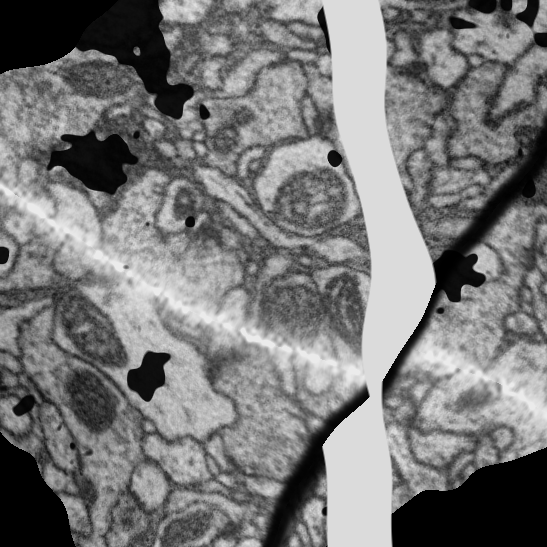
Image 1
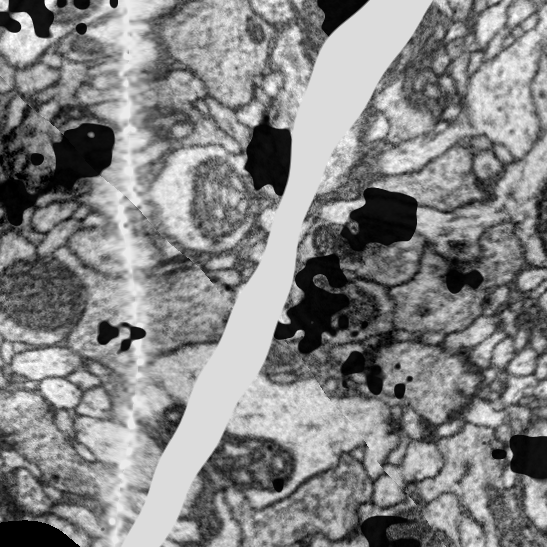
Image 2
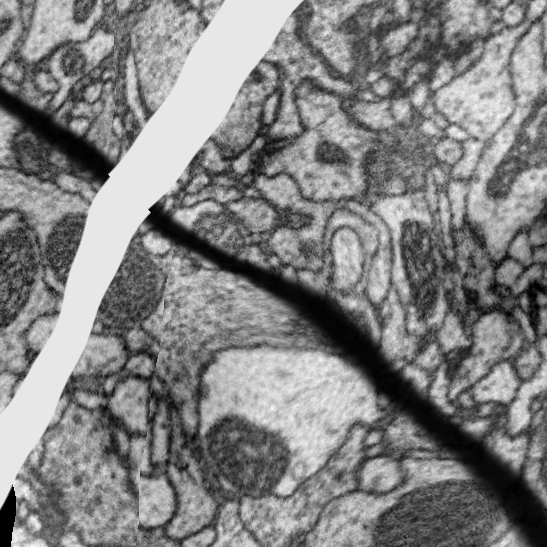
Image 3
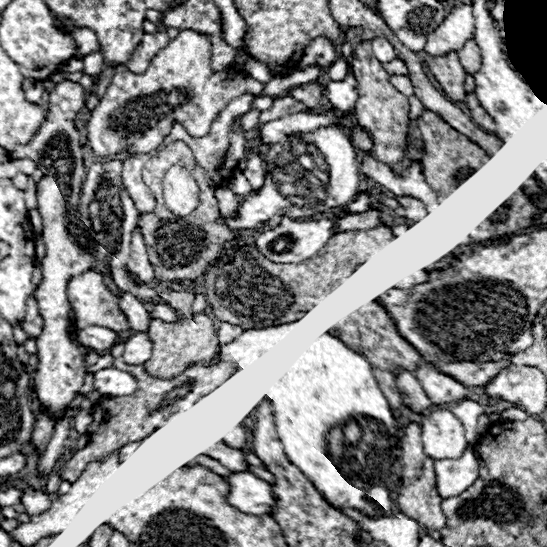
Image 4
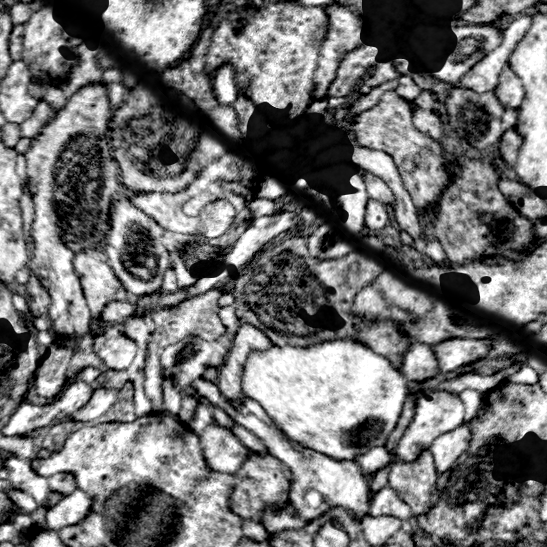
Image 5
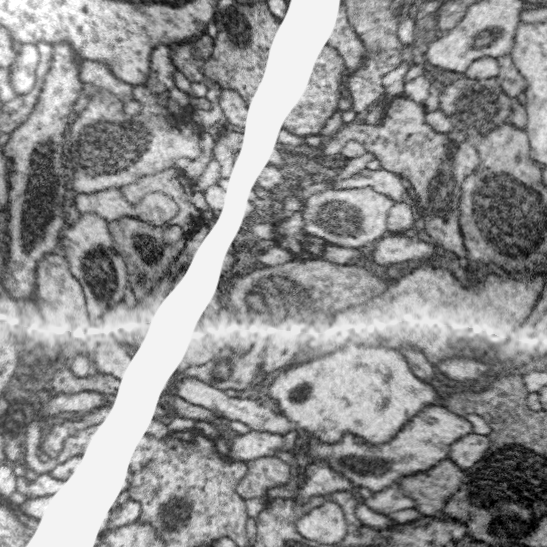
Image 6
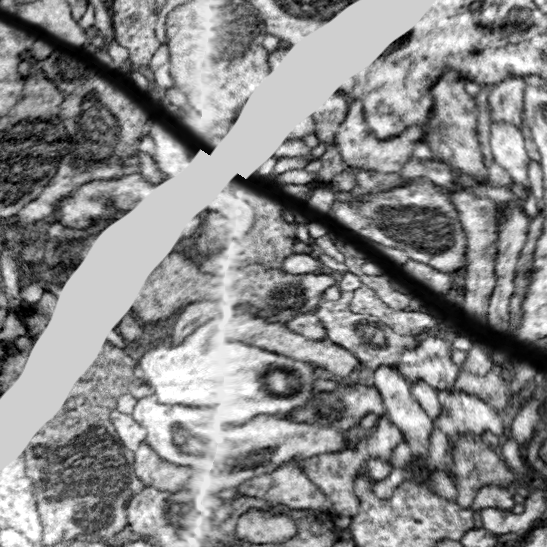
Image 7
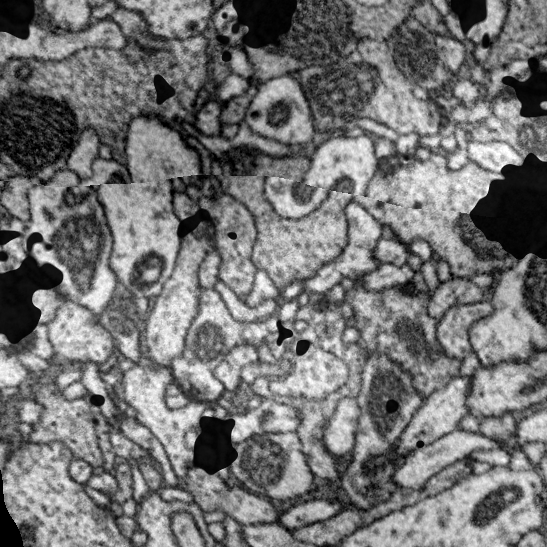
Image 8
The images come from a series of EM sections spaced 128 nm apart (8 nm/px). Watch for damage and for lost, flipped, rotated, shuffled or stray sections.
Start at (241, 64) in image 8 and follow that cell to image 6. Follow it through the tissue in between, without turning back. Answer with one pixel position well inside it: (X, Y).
(397, 248)

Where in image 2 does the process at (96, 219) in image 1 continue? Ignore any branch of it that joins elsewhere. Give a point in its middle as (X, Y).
(48, 362)

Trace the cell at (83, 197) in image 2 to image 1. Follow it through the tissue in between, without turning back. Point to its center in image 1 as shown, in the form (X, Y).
(267, 113)

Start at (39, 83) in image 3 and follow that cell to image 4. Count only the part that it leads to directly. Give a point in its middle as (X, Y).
(455, 29)

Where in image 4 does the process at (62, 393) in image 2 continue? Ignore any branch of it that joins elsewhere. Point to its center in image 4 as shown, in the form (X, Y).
(443, 435)

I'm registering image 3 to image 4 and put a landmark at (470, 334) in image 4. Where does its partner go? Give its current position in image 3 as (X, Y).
(119, 300)

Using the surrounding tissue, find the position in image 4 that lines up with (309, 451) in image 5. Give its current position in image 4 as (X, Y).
(354, 502)

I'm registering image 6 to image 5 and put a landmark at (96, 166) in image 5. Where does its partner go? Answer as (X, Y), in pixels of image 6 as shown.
(59, 168)

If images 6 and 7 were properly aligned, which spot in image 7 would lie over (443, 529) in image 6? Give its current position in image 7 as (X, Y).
(152, 514)

